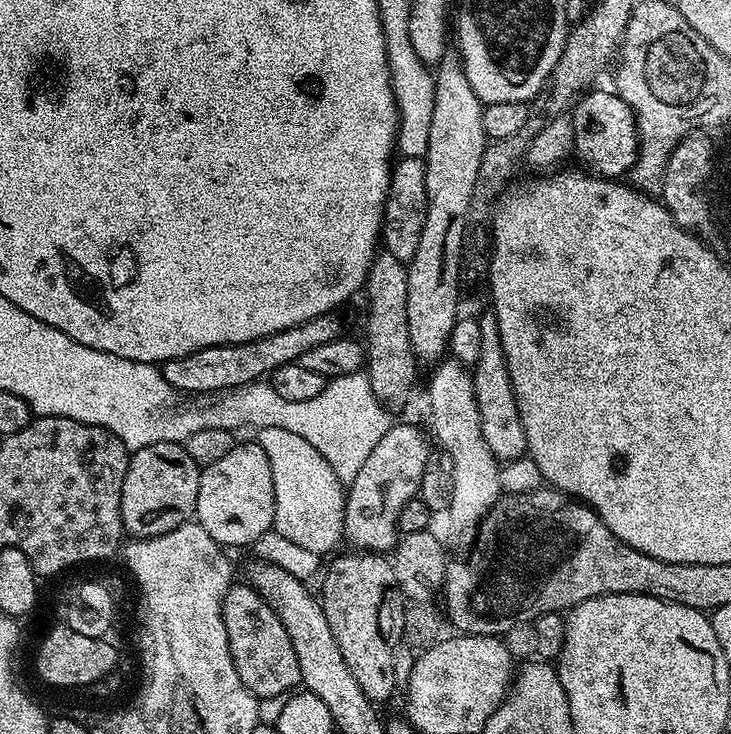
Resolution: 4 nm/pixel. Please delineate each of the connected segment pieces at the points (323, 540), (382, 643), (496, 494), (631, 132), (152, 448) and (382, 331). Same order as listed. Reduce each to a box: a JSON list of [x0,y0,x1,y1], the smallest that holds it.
[[254,426,346,558],[318,550,405,702],[428,358,502,533],[570,91,636,178],[120,442,201,540],[366,250,418,406]]

